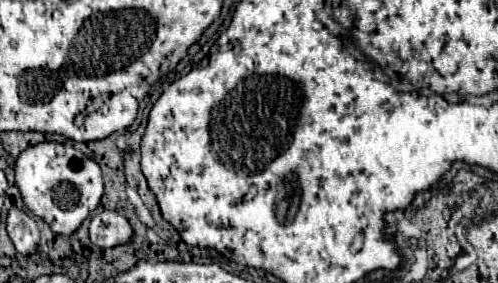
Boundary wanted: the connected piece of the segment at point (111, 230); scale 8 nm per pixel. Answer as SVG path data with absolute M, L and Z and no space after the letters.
M102 211L90 221L90 241L98 247L116 247L132 239L134 229L120 211Z

